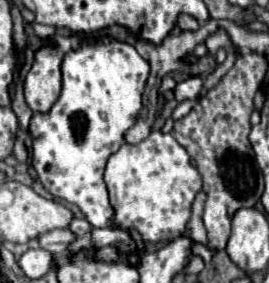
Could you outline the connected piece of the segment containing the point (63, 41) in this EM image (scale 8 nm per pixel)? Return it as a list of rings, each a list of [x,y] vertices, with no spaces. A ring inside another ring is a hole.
[[[51,37],[55,47],[41,47],[25,79],[25,101],[31,111],[47,113],[61,93],[61,59],[69,49],[79,47],[79,37]]]

